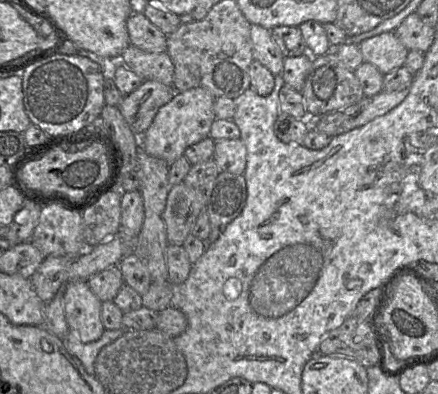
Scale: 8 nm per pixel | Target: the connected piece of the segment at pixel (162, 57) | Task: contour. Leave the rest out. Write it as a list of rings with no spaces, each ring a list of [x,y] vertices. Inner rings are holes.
[[[130,45],[120,55],[120,64],[125,65],[143,80],[173,85],[174,65],[167,51],[151,53]]]

